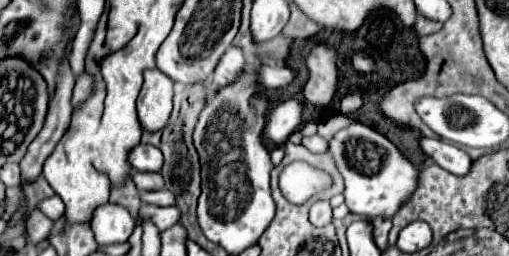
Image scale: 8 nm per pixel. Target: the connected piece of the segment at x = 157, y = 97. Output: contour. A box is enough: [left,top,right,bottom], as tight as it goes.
[137,70,173,132]

